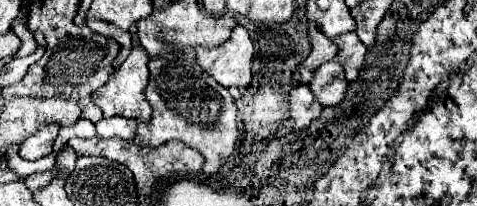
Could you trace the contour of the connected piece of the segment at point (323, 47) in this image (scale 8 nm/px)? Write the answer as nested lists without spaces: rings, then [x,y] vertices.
[[[308,24],[308,38],[310,38],[310,44],[312,44],[312,52],[310,56],[302,62],[304,68],[308,70],[314,70],[314,68],[320,68],[324,62],[332,60],[338,50],[334,48],[334,42],[330,38],[326,38],[318,28],[316,24]]]

